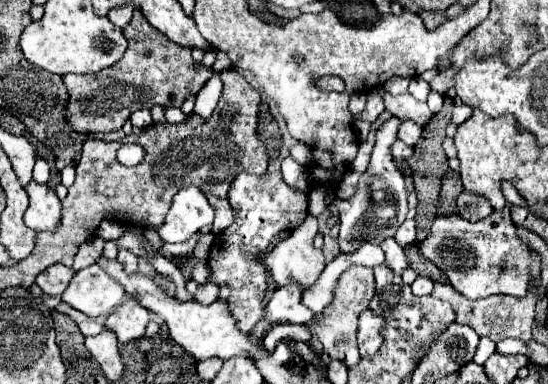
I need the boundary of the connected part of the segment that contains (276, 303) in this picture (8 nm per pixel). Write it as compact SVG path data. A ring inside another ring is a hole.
M285 286L273 292L273 298L267 306L267 316L253 328L253 336L261 338L275 322L299 322L309 324L313 320L313 312L301 304L301 286Z

